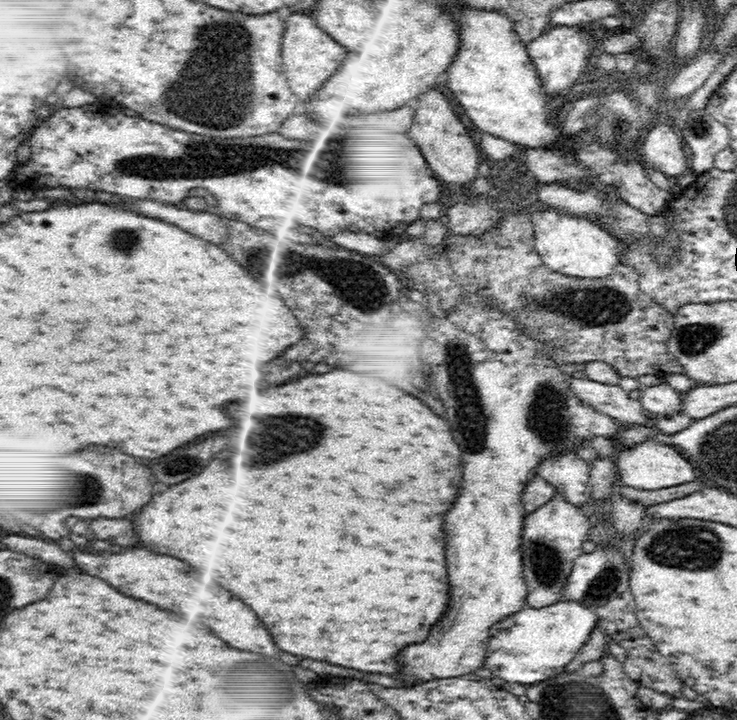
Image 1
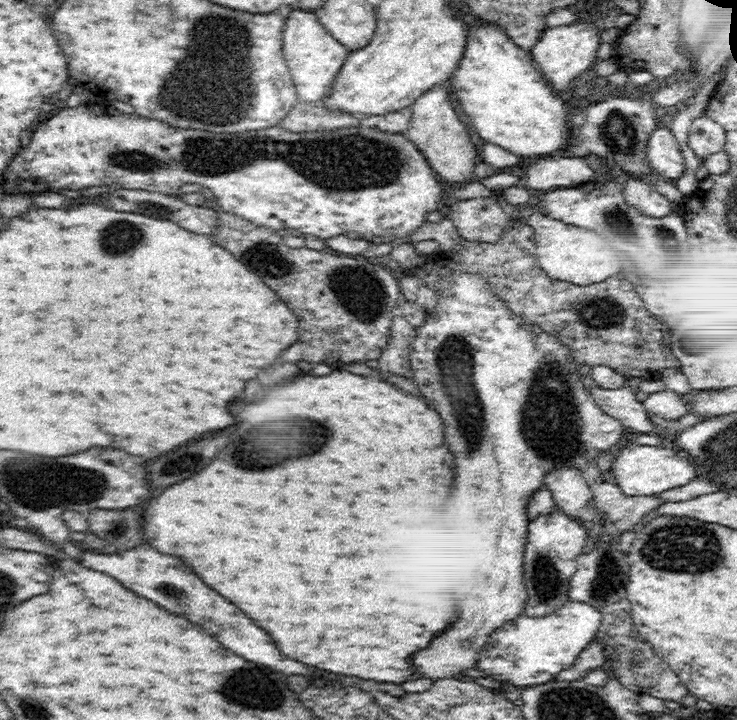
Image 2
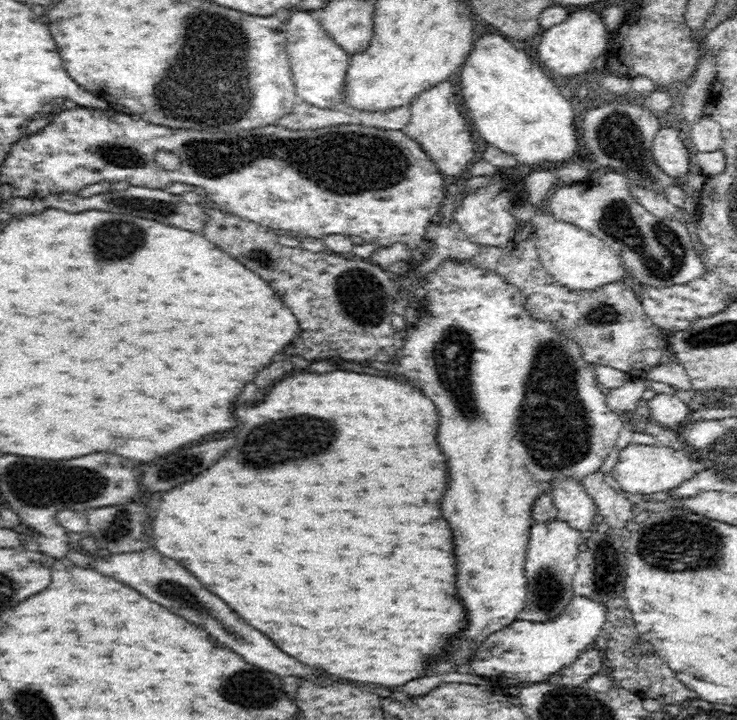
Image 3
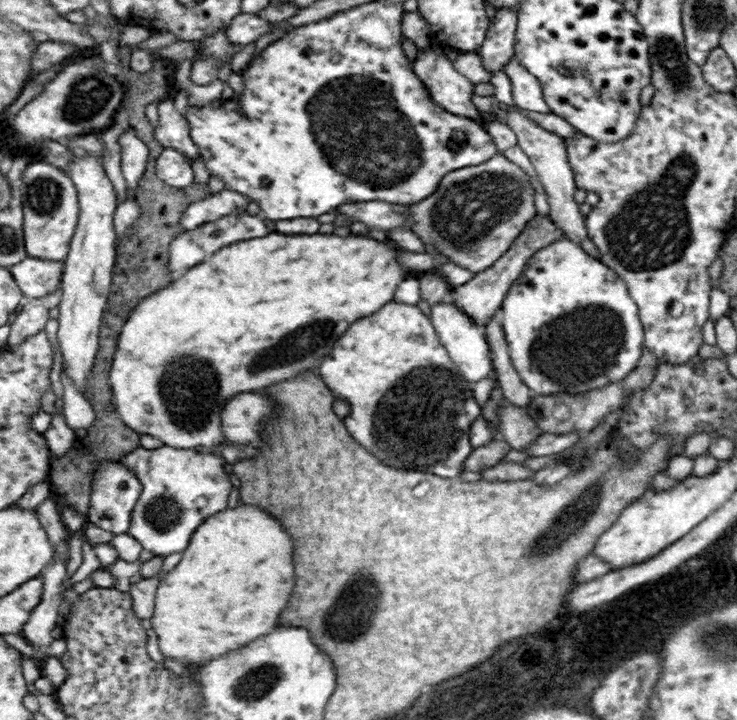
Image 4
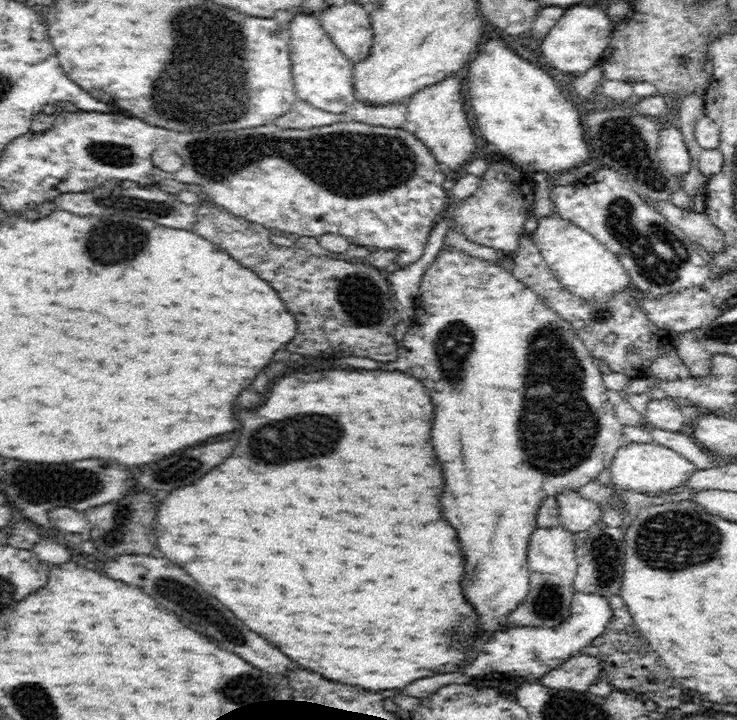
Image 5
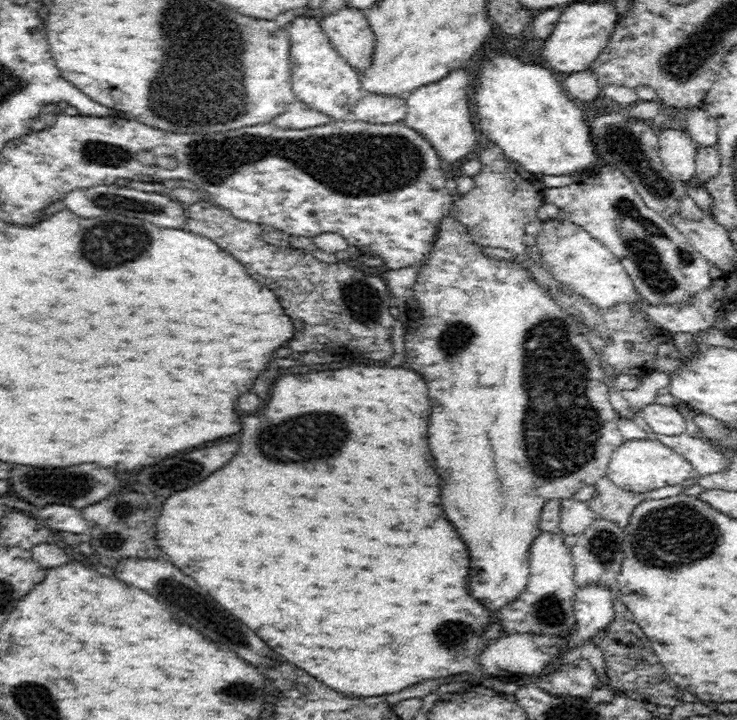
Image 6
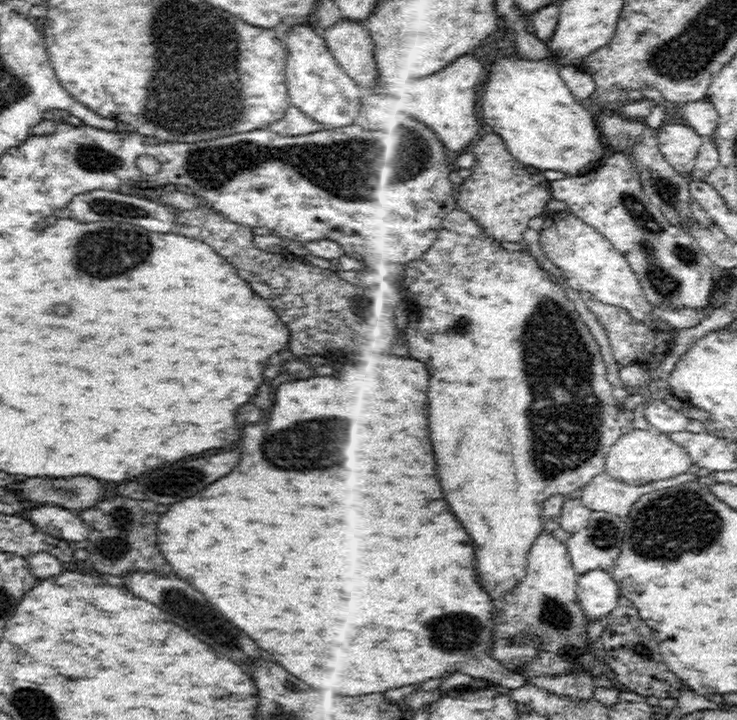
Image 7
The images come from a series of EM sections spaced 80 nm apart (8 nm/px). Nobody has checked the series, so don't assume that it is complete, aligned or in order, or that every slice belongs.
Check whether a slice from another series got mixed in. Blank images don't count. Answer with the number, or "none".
4

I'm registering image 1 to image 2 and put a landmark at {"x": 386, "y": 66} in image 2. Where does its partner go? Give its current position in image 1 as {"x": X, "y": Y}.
{"x": 387, "y": 62}

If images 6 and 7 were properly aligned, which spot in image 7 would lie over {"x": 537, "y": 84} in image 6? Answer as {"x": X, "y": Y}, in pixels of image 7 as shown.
{"x": 538, "y": 78}

